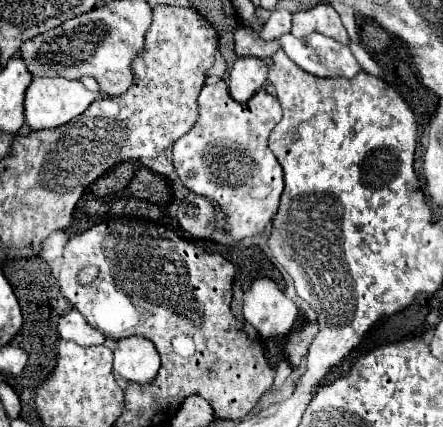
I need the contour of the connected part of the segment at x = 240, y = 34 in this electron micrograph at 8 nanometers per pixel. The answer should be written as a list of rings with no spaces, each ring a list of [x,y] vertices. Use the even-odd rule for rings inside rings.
[[[243,24],[235,26],[233,40],[235,40],[235,54],[237,56],[267,58],[267,56],[273,56],[279,50],[279,42],[261,42],[257,38],[257,34]]]

